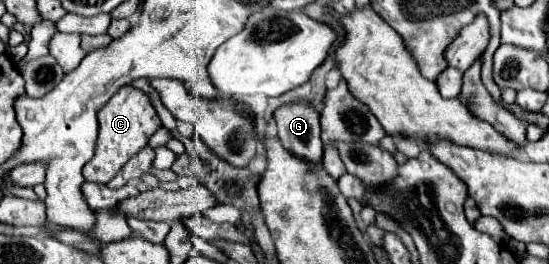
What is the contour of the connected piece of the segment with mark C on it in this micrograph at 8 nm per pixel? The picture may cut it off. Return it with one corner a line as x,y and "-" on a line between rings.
125,85
107,101
107,105
99,111
99,139
97,139
97,151
95,157
83,167
83,177
85,181
95,181
95,183
109,183
119,169
135,157
143,147
147,147
149,137
161,127
161,121
155,113
155,109
149,103
149,97
141,93
139,89

